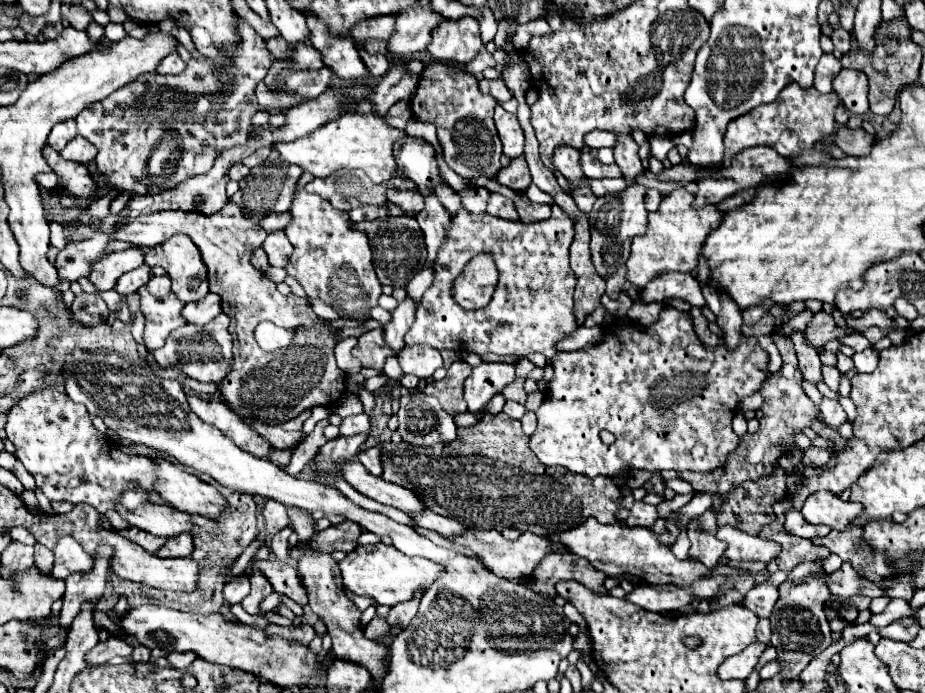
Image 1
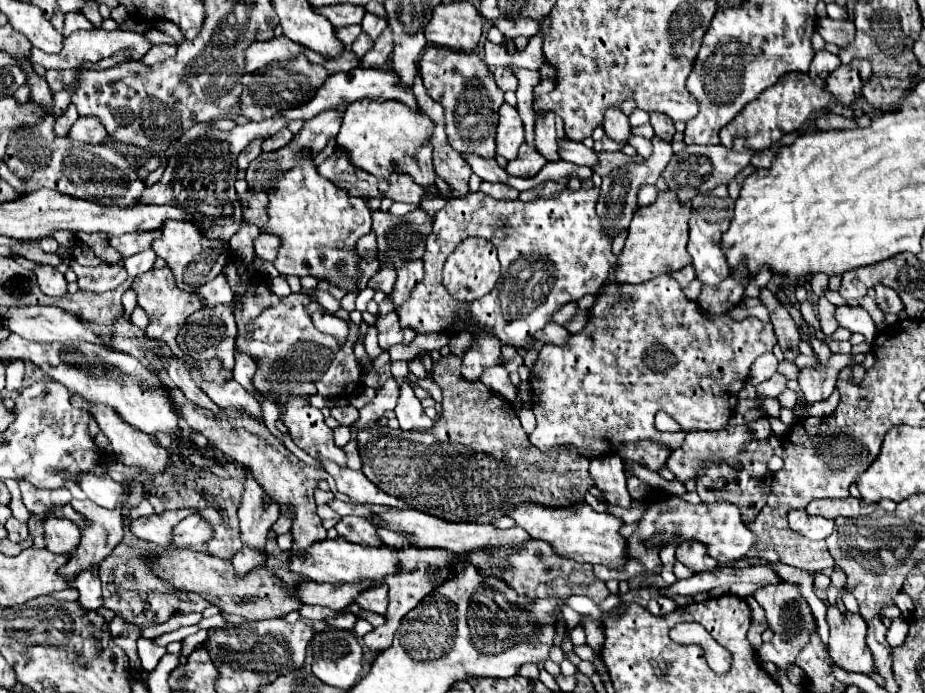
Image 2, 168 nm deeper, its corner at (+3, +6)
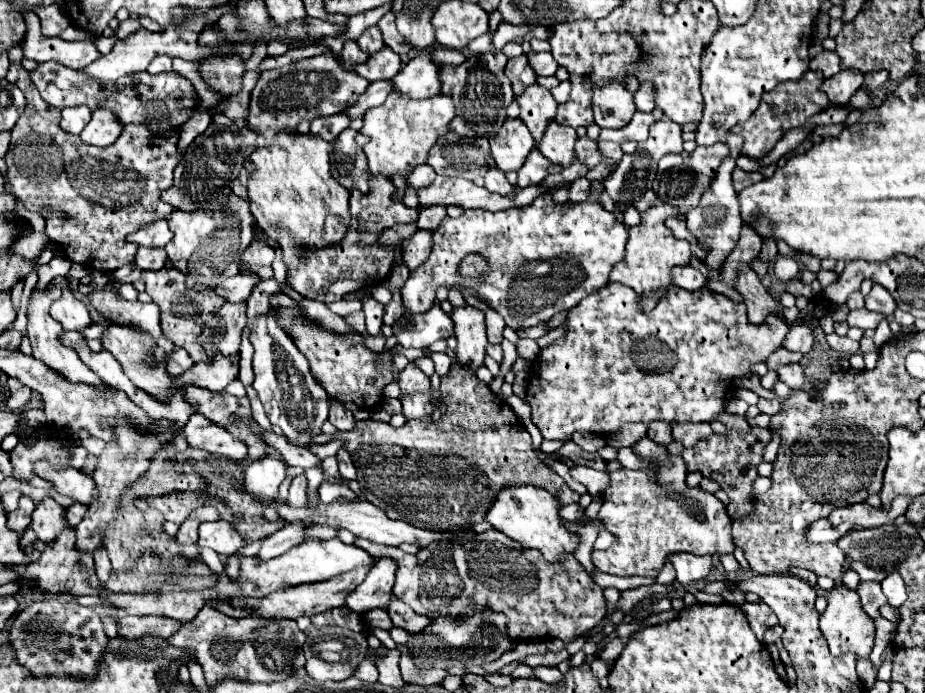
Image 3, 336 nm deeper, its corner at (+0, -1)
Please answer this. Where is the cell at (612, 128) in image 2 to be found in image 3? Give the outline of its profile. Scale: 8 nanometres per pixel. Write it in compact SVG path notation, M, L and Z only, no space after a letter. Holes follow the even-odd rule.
M608 81L604 87L596 87L592 91L592 111L594 111L594 121L602 129L622 129L624 125L630 123L632 115L636 113L634 105L634 95L626 89L624 81Z

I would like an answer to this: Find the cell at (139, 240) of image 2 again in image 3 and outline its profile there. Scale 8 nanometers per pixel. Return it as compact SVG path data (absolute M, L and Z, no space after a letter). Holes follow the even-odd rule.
M158 219L154 223L144 225L136 233L128 235L128 241L134 241L138 245L148 245L148 247L164 247L172 239L172 231L168 229L166 219Z

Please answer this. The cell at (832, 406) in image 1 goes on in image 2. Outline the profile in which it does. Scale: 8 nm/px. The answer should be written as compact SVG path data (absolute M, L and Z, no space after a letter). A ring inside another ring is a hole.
M833 354L827 366L817 364L815 368L803 368L799 374L799 386L807 402L823 402L831 396L839 368L847 366L851 356Z

